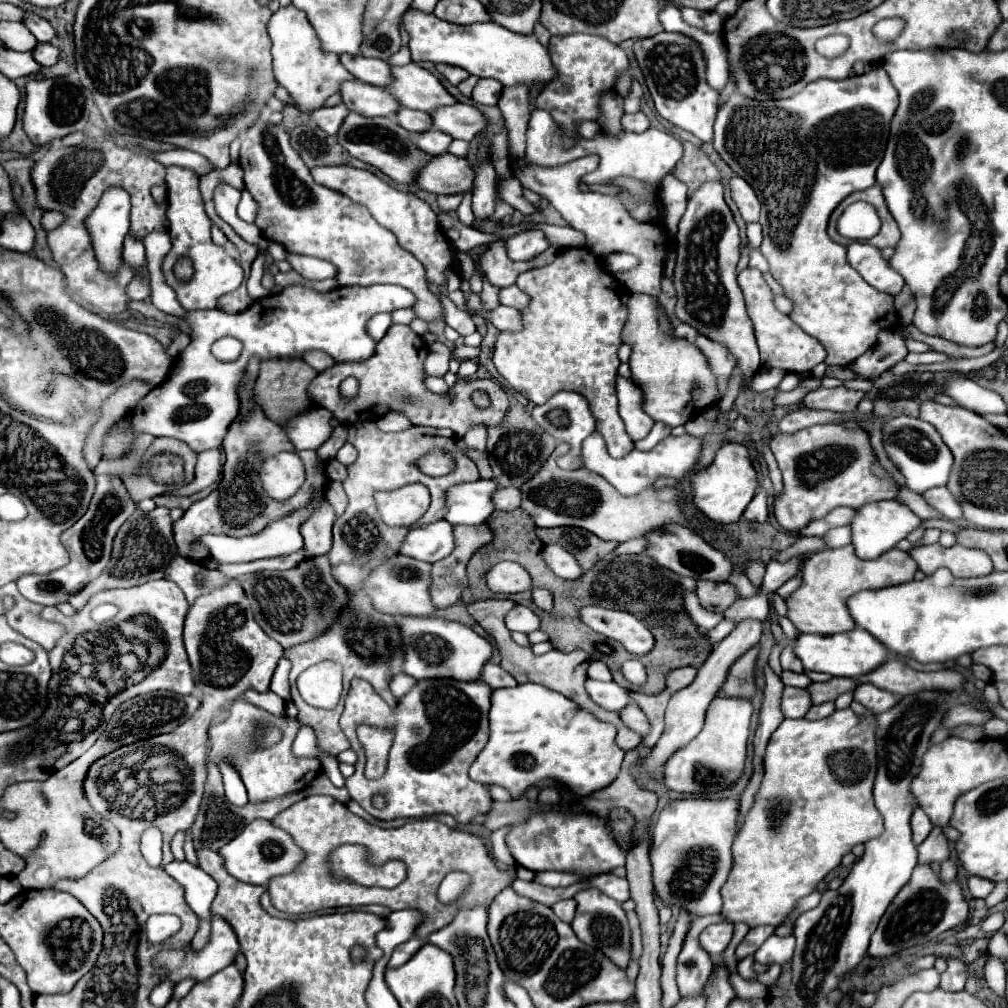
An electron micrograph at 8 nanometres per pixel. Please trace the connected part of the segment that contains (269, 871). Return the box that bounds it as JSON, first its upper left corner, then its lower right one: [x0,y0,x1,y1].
[219,818,305,884]

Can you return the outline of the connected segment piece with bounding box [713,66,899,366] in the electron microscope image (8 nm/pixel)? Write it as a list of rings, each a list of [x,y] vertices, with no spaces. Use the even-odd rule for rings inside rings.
[[[877,66],[867,74],[847,80],[815,80],[807,84],[803,92],[787,100],[757,102],[735,92],[717,112],[713,146],[731,170],[745,178],[759,196],[759,224],[763,226],[761,254],[767,258],[773,278],[785,288],[785,296],[795,302],[791,318],[823,344],[827,350],[825,362],[829,366],[849,366],[877,342],[877,334],[883,328],[897,324],[893,296],[869,286],[847,262],[847,248],[833,242],[827,234],[827,220],[835,206],[851,192],[875,184],[875,170],[881,164],[897,104],[899,100],[891,78],[884,68]]]

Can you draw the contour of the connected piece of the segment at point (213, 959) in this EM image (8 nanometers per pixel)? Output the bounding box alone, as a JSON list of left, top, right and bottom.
[157,918,239,982]

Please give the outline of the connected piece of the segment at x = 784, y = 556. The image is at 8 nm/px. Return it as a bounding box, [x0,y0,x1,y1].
[775,538,825,560]

